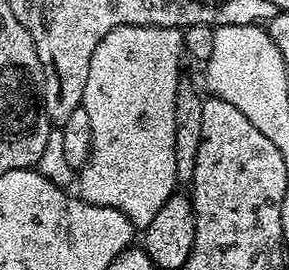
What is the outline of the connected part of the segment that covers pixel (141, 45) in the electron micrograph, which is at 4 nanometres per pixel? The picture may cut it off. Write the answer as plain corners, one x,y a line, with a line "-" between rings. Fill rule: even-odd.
125,24
122,28
115,28
113,32
108,32
106,38
94,50
94,58
90,62
90,78
86,78
86,94
82,107
86,114
90,114
90,130
92,131
92,153
88,155
88,160
79,169
80,172
80,192
79,199
87,204
102,206
103,208
113,208
122,214
132,223
133,229
143,230
154,222
154,214
162,210
162,202
170,198
178,188
176,179
176,167
174,166
174,98
178,86
182,83
180,76
180,56
184,47
184,34
179,28
143,28
134,24

